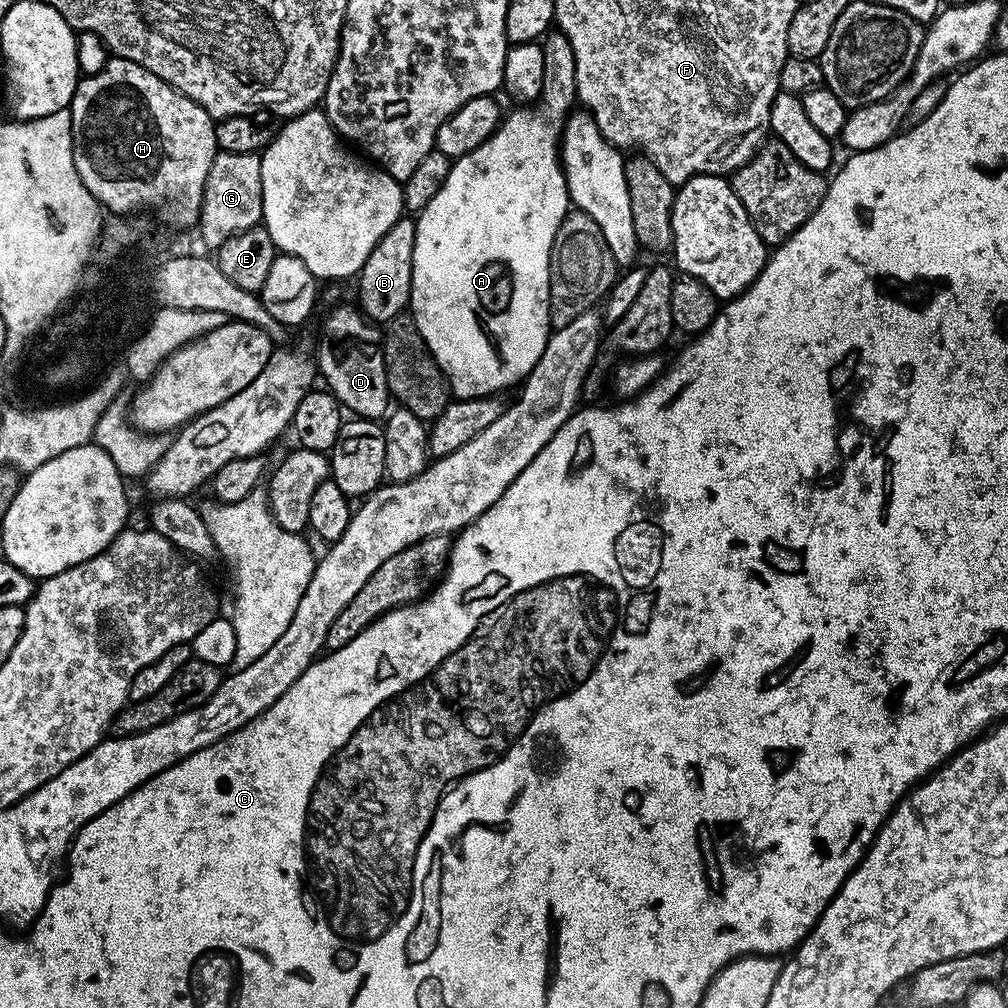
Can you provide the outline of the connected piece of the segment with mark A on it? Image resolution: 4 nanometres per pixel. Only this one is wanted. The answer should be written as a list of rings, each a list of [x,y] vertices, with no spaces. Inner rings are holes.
[[[552,30],[543,37],[544,50],[544,85],[540,91],[540,99],[531,106],[524,106],[521,112],[512,112],[501,119],[496,132],[482,146],[470,150],[470,154],[453,159],[452,169],[438,194],[415,217],[416,237],[414,238],[414,262],[412,263],[412,299],[410,315],[416,321],[418,330],[426,342],[429,352],[436,360],[440,371],[444,373],[451,395],[457,400],[473,400],[479,396],[494,396],[503,393],[503,388],[515,389],[534,370],[538,358],[542,358],[542,350],[546,350],[546,342],[553,331],[550,318],[550,250],[554,242],[554,234],[562,222],[562,218],[570,211],[568,187],[564,177],[564,169],[560,163],[560,142],[564,135],[568,107],[577,103],[576,75],[574,74],[574,50],[570,50],[570,42],[559,30]]]

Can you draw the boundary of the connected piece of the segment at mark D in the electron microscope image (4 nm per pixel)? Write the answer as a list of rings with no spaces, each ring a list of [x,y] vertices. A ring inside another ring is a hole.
[[[359,307],[336,308],[324,320],[320,328],[320,349],[314,352],[314,360],[318,365],[319,375],[324,376],[327,391],[331,392],[345,409],[348,408],[353,417],[379,421],[389,411],[390,393],[386,382],[386,366],[384,350],[380,343],[382,332],[373,321],[369,320]]]

